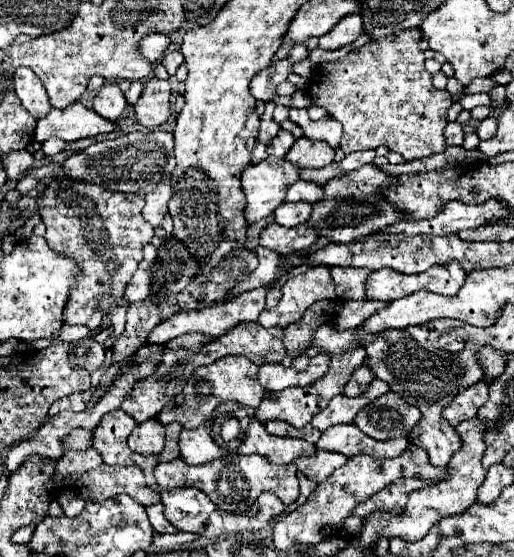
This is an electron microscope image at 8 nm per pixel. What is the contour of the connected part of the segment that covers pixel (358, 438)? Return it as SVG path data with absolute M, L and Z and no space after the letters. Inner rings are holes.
M340 424L330 426L322 432L318 444L318 450L330 450L340 452L344 456L356 456L356 454L368 454L376 458L396 458L408 448L406 438L396 438L390 442L378 442L364 432L360 432L354 424Z

